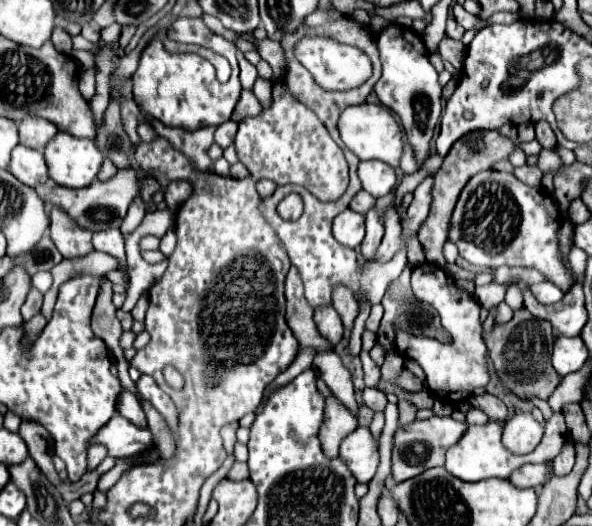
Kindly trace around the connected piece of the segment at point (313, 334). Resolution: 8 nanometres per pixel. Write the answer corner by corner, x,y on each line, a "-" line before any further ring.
291,266
288,276
286,276
286,322
290,330
294,332
294,338
298,340
300,350
304,348
314,348
316,354
324,350
332,350
330,340
326,340
314,320
312,320
314,310
308,306
304,298
303,283
300,282
300,274
296,266

